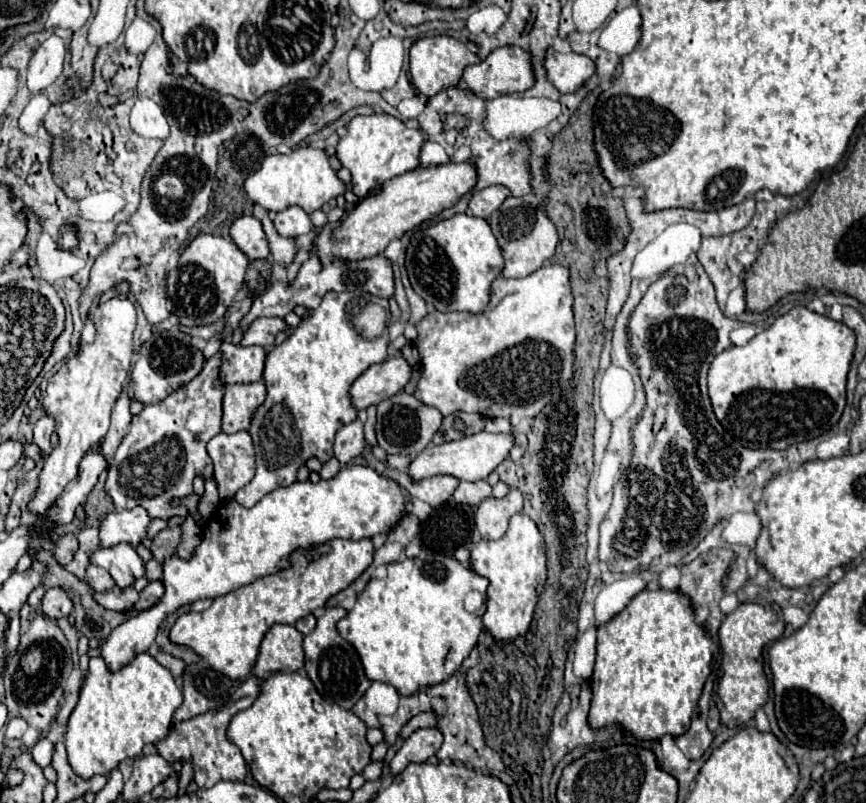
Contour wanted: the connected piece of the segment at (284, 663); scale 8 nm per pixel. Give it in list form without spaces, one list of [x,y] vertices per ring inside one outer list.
[[[273,624],[261,642],[253,674],[263,680],[275,672],[297,672],[303,662],[303,634],[295,626]]]

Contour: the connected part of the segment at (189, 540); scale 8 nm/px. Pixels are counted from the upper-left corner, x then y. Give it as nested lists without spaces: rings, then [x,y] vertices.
[[[187,516],[181,530],[183,530],[183,538],[177,548],[177,554],[179,558],[191,558],[191,550],[195,550],[195,546],[199,546],[201,542],[201,528],[193,522],[191,516]]]

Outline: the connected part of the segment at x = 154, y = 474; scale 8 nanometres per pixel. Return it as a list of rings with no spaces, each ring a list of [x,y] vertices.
[[[217,352],[213,358],[207,360],[207,364],[203,366],[201,374],[195,380],[175,390],[175,394],[169,394],[163,402],[145,406],[141,414],[133,416],[129,434],[119,444],[117,454],[109,466],[107,482],[105,482],[105,490],[117,508],[131,510],[135,506],[143,506],[151,514],[151,518],[161,518],[161,520],[169,520],[173,516],[187,516],[185,506],[173,506],[171,500],[191,496],[193,480],[197,476],[201,476],[203,480],[213,478],[213,466],[211,466],[211,458],[205,446],[215,434],[221,432],[221,400],[223,400],[225,386],[223,384],[215,386],[215,382],[221,378],[219,374],[221,364],[223,364],[223,354]]]

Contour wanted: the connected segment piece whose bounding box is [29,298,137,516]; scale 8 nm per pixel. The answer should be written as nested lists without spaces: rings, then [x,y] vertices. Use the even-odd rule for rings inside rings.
[[[113,298],[97,308],[93,308],[93,322],[97,326],[97,338],[83,346],[77,354],[67,358],[67,362],[49,378],[45,394],[45,410],[55,416],[59,446],[47,456],[39,488],[35,498],[29,502],[29,510],[41,516],[47,508],[53,506],[55,498],[63,488],[77,476],[79,462],[91,446],[97,446],[109,430],[109,416],[115,400],[119,398],[123,384],[127,380],[127,368],[133,362],[133,330],[135,330],[135,306],[125,298]]]

